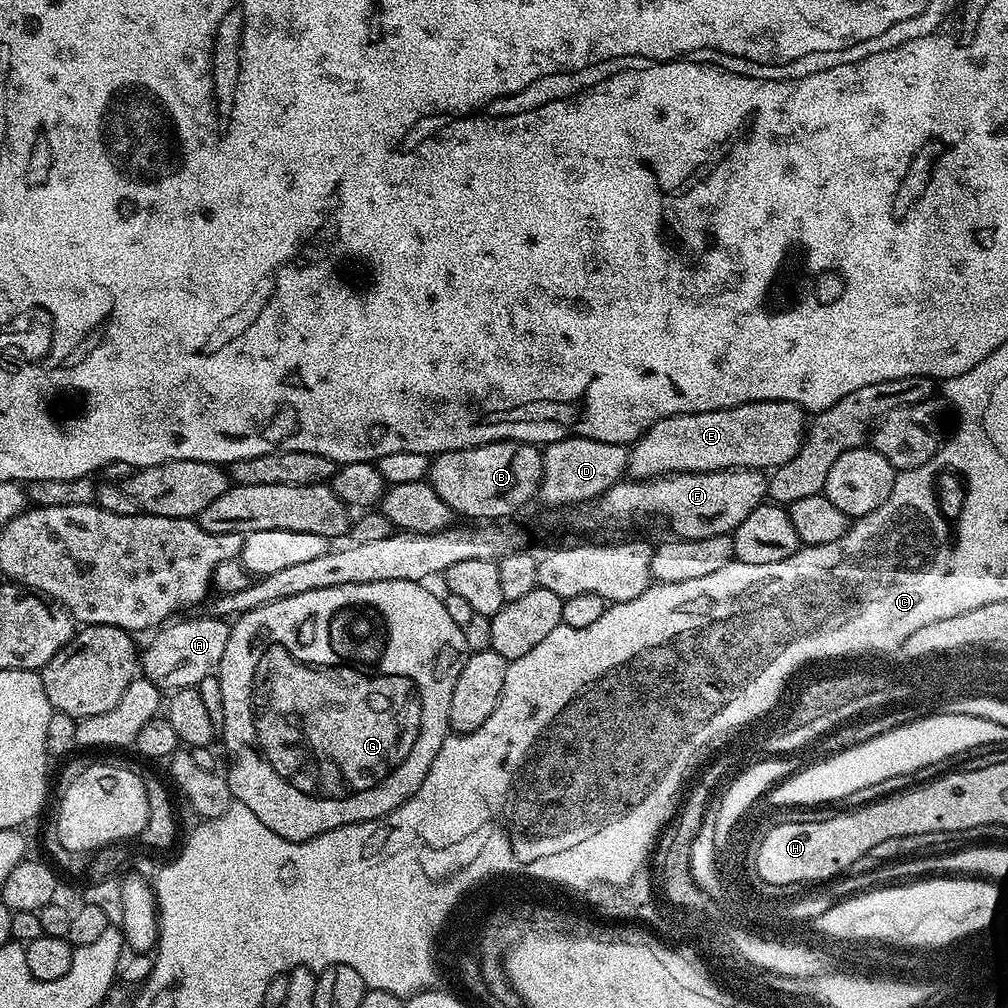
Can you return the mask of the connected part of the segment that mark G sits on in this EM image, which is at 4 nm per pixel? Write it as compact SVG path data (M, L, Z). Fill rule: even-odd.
M414 580L330 586L330 590L294 594L294 598L282 598L282 602L270 602L266 606L258 606L258 610L235 617L228 630L226 650L218 669L224 711L222 740L224 736L224 748L232 759L226 779L233 801L250 806L250 810L254 810L254 814L258 814L258 818L274 830L274 834L287 840L309 840L338 826L373 820L402 806L402 802L406 802L418 786L422 786L430 770L430 762L434 762L442 742L450 735L450 694L454 694L454 682L458 682L458 674L462 674L462 666L470 655L463 628L450 618L443 599L424 587L428 586Z

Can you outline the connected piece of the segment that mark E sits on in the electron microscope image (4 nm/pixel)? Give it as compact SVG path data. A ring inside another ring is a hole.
M759 400L726 410L674 414L654 422L631 445L627 475L634 480L652 480L673 472L721 472L727 468L771 470L798 454L805 431L804 409L785 400Z

